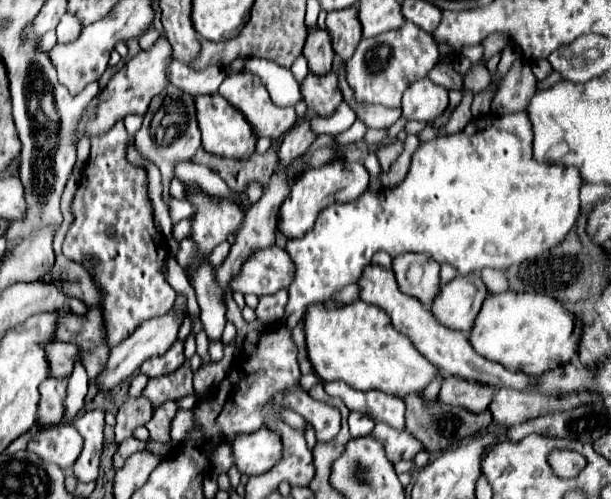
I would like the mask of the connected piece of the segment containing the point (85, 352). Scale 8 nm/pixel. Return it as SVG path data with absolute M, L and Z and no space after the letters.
M102 307L90 309L84 317L70 311L60 315L56 341L76 343L82 349L82 365L88 373L88 395L84 401L92 403L100 391L94 379L98 379L98 371L106 365L106 355L110 355L110 347L106 347L106 339L102 335Z

